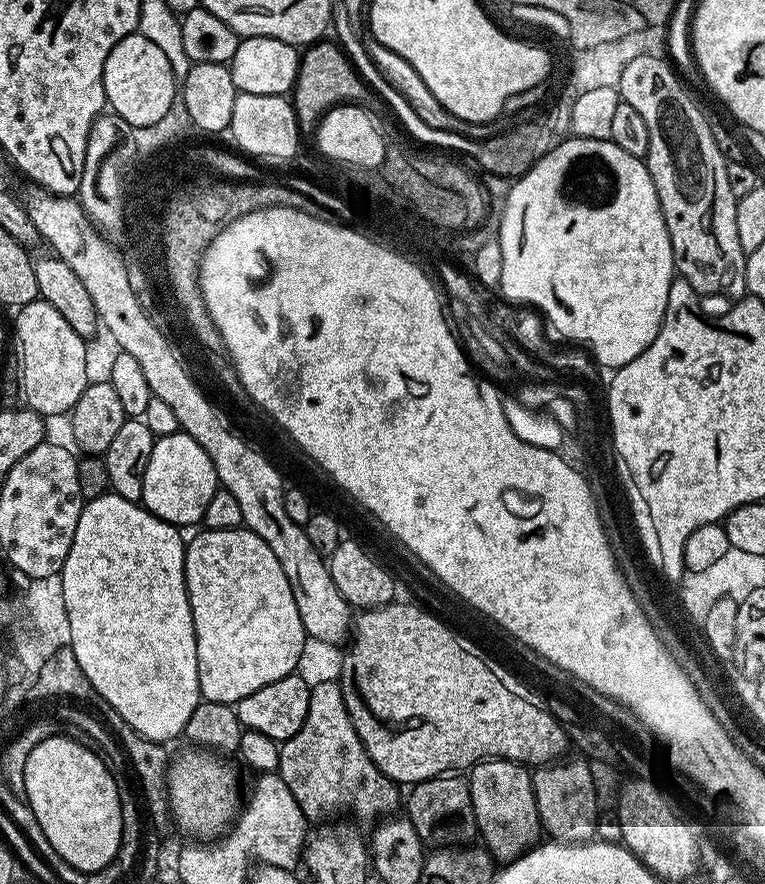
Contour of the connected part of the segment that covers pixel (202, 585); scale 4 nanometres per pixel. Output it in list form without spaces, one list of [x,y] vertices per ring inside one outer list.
[[[243,526],[234,530],[200,530],[193,540],[187,541],[184,577],[194,622],[198,682],[203,699],[234,706],[246,698],[246,694],[254,694],[254,690],[262,690],[262,686],[270,686],[270,682],[295,673],[306,633],[302,618],[298,618],[298,606],[294,606],[294,594],[290,594],[290,582],[286,582],[282,562],[274,558],[274,550],[270,550],[258,534]]]

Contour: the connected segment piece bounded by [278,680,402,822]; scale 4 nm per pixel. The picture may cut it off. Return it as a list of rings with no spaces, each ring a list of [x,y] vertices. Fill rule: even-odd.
[[[334,680],[318,682],[311,690],[310,710],[306,710],[302,730],[280,744],[278,775],[282,782],[290,786],[290,794],[294,794],[298,806],[302,806],[305,816],[312,822],[335,817],[332,816],[335,812],[344,811],[371,822],[391,817],[399,804],[401,807],[401,789],[396,781],[382,774],[366,754],[346,710],[339,683]]]

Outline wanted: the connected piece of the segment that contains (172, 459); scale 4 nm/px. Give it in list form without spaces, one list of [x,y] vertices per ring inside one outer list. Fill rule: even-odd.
[[[179,431],[161,436],[150,454],[150,462],[144,475],[143,505],[158,518],[177,526],[199,525],[206,514],[206,505],[214,498],[218,481],[216,471],[202,446],[190,438],[190,434]]]

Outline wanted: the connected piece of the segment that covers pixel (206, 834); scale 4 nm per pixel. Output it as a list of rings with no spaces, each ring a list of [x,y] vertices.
[[[188,750],[168,765],[168,811],[188,838],[220,838],[242,807],[240,776],[231,759],[207,750]]]

